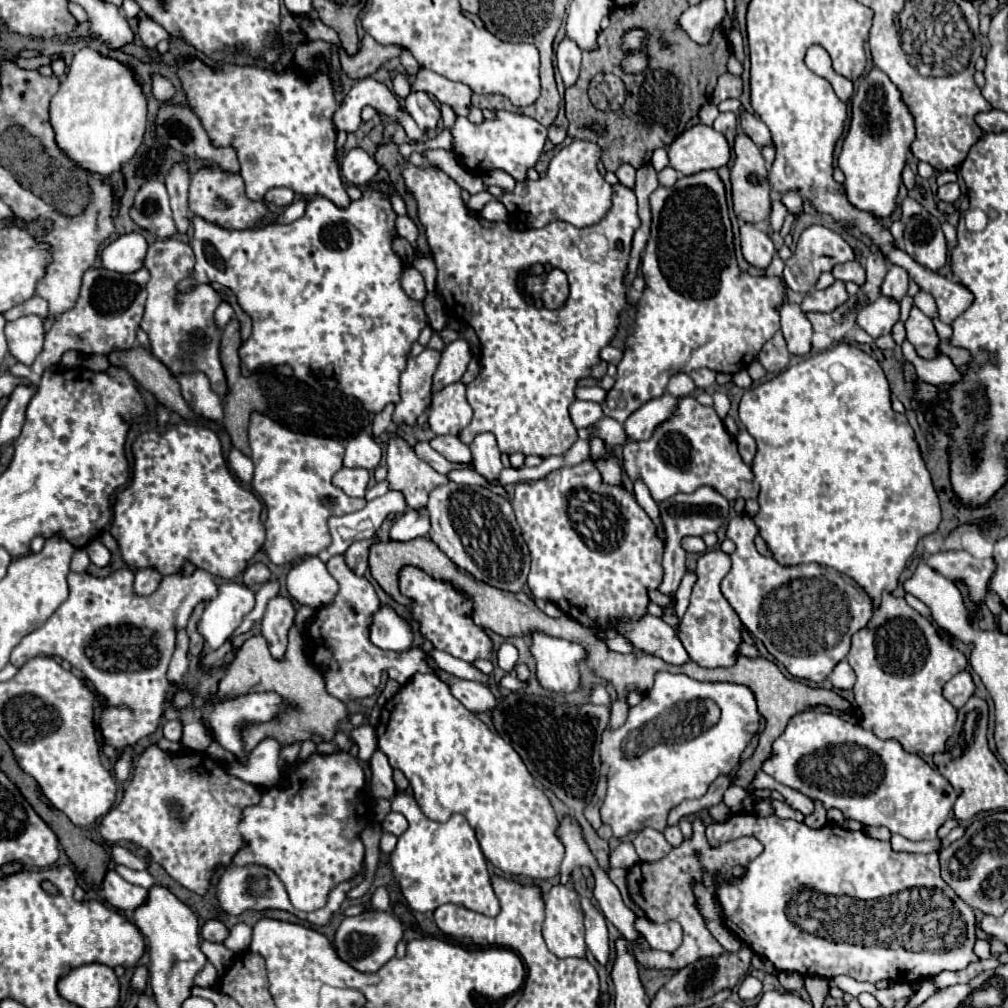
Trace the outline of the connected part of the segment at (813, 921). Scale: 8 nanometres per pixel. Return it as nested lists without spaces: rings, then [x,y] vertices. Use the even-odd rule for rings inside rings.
[[[732,815],[728,821],[724,823],[710,823],[706,827],[706,839],[712,847],[718,847],[726,841],[738,839],[738,837],[754,837],[764,845],[764,851],[760,853],[760,857],[756,857],[754,861],[750,861],[750,865],[746,867],[746,873],[742,879],[728,879],[726,883],[714,883],[714,895],[722,907],[722,917],[724,917],[724,925],[744,943],[748,945],[756,955],[768,959],[776,971],[786,971],[786,973],[800,973],[804,977],[826,977],[832,979],[836,975],[850,975],[856,981],[870,981],[876,983],[880,979],[888,979],[892,983],[914,983],[920,979],[926,979],[928,975],[938,975],[940,971],[960,971],[966,969],[970,963],[978,961],[976,953],[972,951],[974,943],[976,943],[976,919],[974,919],[974,911],[970,905],[966,905],[948,885],[946,881],[940,877],[940,865],[938,865],[938,853],[896,853],[892,851],[888,841],[878,841],[872,839],[868,835],[864,835],[862,831],[850,831],[850,829],[842,829],[838,825],[826,825],[822,829],[810,829],[804,823],[792,821],[792,819],[780,819],[776,815],[770,817],[758,817],[758,815]]]

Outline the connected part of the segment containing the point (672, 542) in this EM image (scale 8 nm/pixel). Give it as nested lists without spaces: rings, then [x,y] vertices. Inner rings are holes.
[[[700,487],[694,493],[686,495],[686,493],[678,493],[666,501],[660,503],[660,517],[666,529],[666,549],[664,549],[664,581],[660,585],[662,593],[676,593],[682,577],[684,577],[684,559],[680,557],[680,545],[684,537],[690,535],[704,535],[704,533],[714,533],[718,531],[726,517],[728,517],[728,501],[726,497],[722,497],[718,491],[710,489],[710,487]]]

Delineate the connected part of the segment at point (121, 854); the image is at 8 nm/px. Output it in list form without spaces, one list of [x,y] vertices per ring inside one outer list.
[[[118,845],[112,849],[112,861],[116,865],[126,865],[128,869],[148,869],[148,861],[146,859],[136,857],[134,853],[130,853],[128,849],[118,847]]]

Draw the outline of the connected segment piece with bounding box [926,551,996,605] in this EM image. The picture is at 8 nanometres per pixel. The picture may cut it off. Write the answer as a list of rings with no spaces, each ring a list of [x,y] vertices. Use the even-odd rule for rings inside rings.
[[[944,551],[930,555],[930,561],[926,561],[934,571],[942,573],[944,577],[952,581],[960,581],[968,589],[970,601],[976,605],[982,605],[988,593],[988,581],[996,569],[994,559],[990,561],[976,561],[966,551]]]

